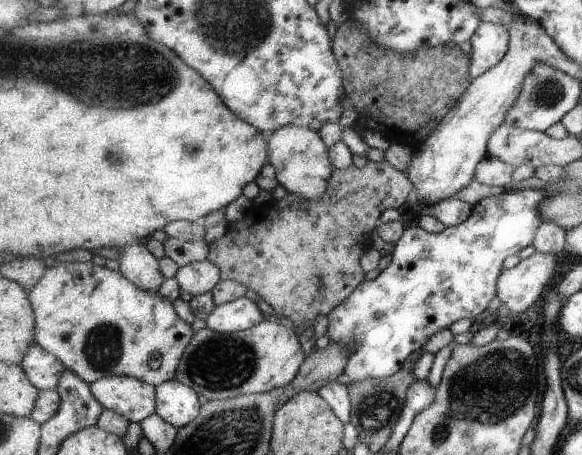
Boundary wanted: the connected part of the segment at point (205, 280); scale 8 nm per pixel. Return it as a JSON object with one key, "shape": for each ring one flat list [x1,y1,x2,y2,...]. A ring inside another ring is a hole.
{"shape":[[208,258,180,267,175,277,182,291,192,296,212,291,222,279,221,269]]}

